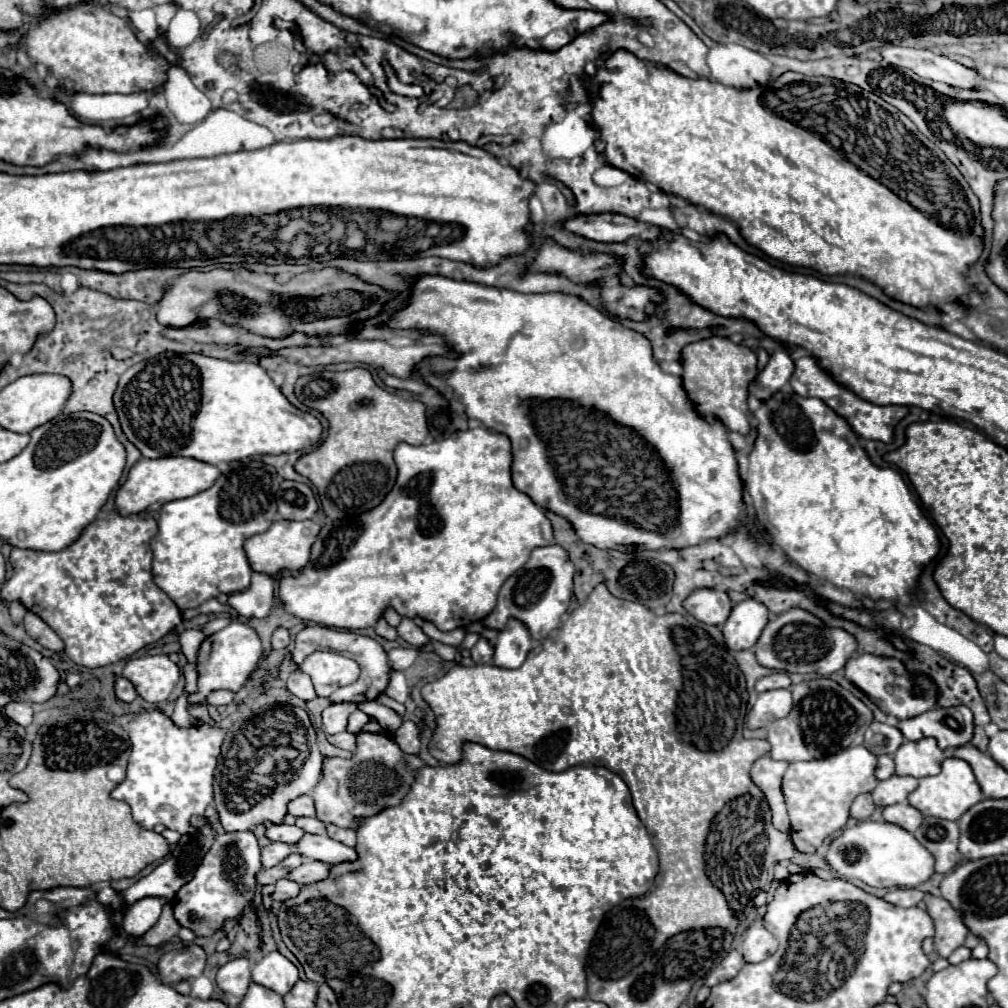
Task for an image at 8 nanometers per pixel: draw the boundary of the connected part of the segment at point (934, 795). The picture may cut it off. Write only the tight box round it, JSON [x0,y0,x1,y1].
[908,757,984,821]

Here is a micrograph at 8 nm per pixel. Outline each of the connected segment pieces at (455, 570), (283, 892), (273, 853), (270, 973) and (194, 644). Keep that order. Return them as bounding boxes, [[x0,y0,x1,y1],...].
[[280,427,554,631],[272,879,302,901],[262,843,294,867],[252,951,300,995],[180,629,206,663]]

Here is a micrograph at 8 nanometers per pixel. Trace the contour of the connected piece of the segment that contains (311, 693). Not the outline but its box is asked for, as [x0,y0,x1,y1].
[288,669,316,701]

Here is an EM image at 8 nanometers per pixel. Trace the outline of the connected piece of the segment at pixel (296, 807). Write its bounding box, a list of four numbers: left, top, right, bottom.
[288,795,314,817]

